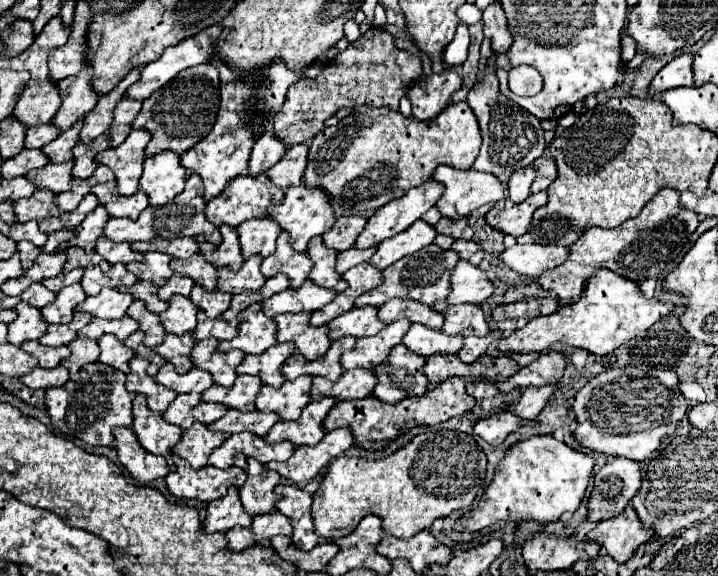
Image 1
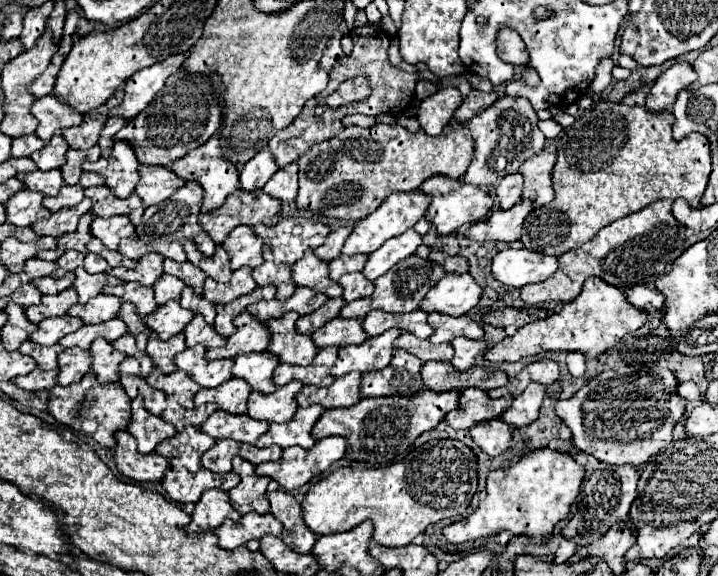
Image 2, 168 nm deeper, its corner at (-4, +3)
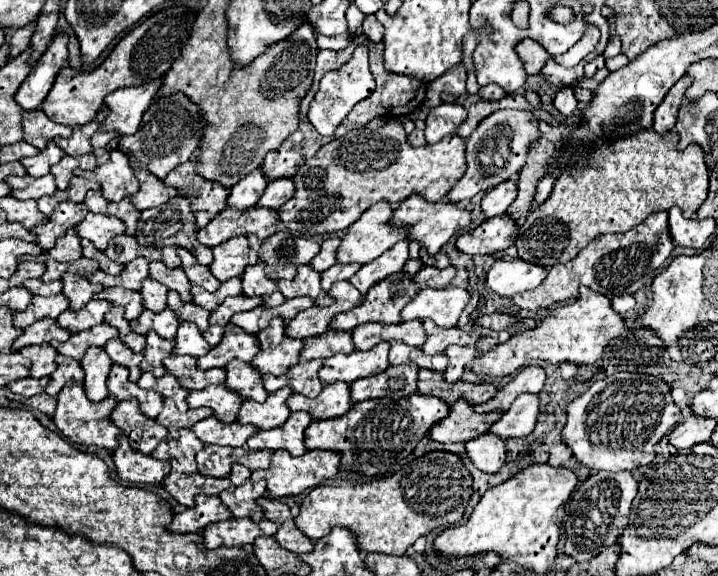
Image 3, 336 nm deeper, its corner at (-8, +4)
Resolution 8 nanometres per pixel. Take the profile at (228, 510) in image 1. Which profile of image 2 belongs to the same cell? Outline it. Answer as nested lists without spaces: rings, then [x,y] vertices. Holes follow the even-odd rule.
[[[206,490],[198,504],[194,506],[194,512],[190,514],[192,520],[186,526],[188,532],[198,530],[214,530],[218,528],[226,518],[238,520],[240,514],[230,506],[230,498],[222,490]]]

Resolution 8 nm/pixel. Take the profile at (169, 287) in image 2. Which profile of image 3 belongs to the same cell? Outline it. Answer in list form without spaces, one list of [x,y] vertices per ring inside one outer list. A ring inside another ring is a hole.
[[[150,277],[144,281],[142,289],[140,289],[142,297],[144,297],[144,307],[152,309],[154,313],[164,311],[166,305],[166,297],[168,297],[168,289],[164,285],[158,285],[158,281],[152,281]]]

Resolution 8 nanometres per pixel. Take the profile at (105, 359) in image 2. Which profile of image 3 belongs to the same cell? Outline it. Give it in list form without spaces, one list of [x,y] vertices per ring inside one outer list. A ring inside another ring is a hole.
[[[90,347],[80,363],[86,373],[84,387],[86,387],[88,397],[92,401],[106,399],[110,395],[110,391],[106,389],[106,377],[110,373],[112,361],[110,361],[110,357],[106,357],[104,347]]]

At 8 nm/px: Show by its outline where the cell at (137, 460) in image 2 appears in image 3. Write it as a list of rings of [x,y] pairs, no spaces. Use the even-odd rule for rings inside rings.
[[[118,437],[120,445],[114,451],[114,465],[118,471],[118,477],[128,483],[160,483],[170,473],[168,461],[158,461],[150,455],[136,453],[136,449],[130,447],[128,437]]]

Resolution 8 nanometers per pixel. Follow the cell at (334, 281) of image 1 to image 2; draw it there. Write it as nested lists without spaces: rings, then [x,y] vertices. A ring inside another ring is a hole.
[[[306,250],[302,260],[292,266],[292,280],[296,286],[312,288],[328,298],[342,294],[342,288],[338,288],[336,282],[330,282],[328,278],[328,264],[316,258],[312,250]]]

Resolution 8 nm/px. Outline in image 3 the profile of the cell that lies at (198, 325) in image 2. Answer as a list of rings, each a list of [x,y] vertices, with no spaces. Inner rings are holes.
[[[186,321],[180,323],[174,341],[176,341],[174,355],[202,357],[212,349],[212,345],[206,343],[206,339],[202,337],[202,331],[198,329],[198,325],[192,325],[192,323],[186,323]]]

